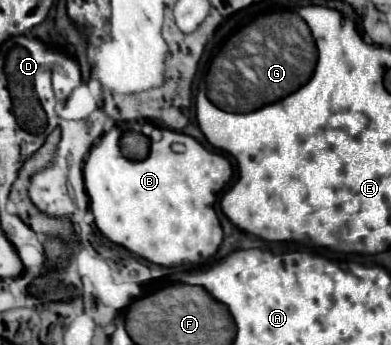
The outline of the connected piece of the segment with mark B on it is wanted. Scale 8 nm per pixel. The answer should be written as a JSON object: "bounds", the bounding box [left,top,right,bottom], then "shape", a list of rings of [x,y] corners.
{"bounds":[83,126,231,266],"shape":[[[121,126],[105,132],[83,166],[89,208],[99,232],[113,244],[159,266],[199,264],[211,258],[223,240],[213,202],[231,178],[229,160],[169,128],[161,128],[161,140],[151,140],[145,160],[131,160],[119,148],[121,134]]]}

